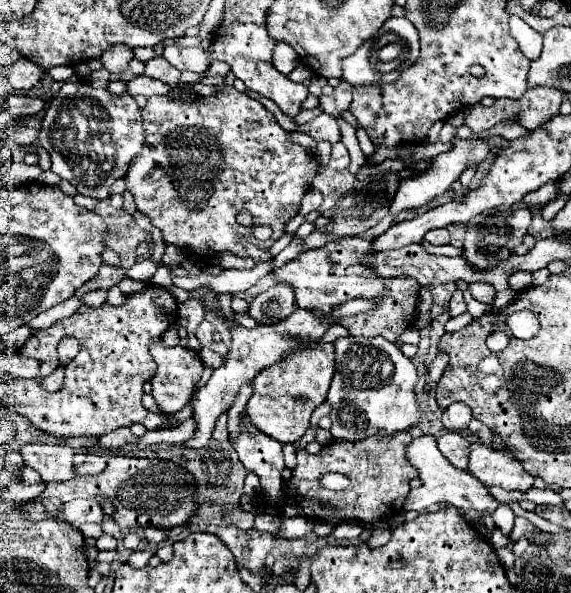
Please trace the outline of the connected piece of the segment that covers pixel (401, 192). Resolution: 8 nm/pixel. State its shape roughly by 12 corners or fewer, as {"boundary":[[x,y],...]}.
{"boundary":[[459,139],[419,177],[399,183],[391,215],[419,209],[489,155],[483,139]]}

